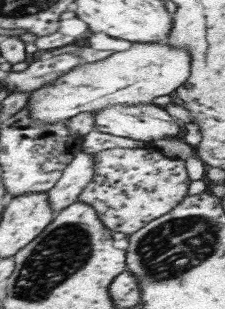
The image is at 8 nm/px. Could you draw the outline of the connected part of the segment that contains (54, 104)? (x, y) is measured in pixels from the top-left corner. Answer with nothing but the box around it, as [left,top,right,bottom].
[25,42,189,124]

